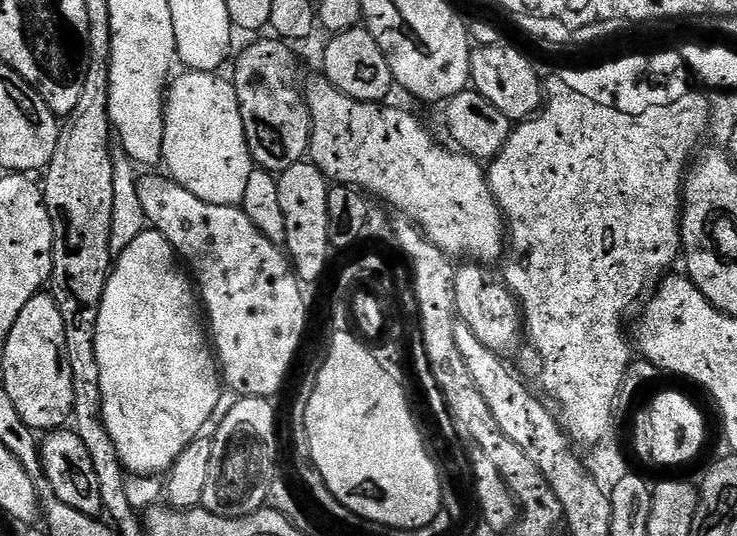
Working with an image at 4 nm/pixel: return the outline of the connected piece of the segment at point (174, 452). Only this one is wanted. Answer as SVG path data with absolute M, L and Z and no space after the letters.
M155 230L147 231L138 233L125 246L124 253L115 257L114 267L108 273L98 310L96 357L104 425L118 450L118 458L137 477L159 477L171 469L178 454L190 446L193 438L209 427L208 419L220 404L222 373L202 323L198 296L189 273L178 263L176 251L166 237Z

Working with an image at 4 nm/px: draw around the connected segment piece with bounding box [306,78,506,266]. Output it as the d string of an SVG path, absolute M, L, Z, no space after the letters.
M319 78L320 80L314 80L310 86L312 89L307 89L306 99L308 101L308 113L312 119L312 141L308 144L308 150L310 153L311 163L316 164L323 170L325 176L329 181L335 182L340 186L351 186L357 190L363 190L365 193L377 196L380 200L385 200L392 208L397 208L397 213L403 214L413 221L417 228L424 233L430 240L432 240L434 246L440 247L441 250L446 252L449 257L463 258L465 261L478 264L481 266L492 266L496 260L499 261L506 252L506 225L504 217L500 214L500 208L496 204L496 199L492 196L492 191L488 185L488 177L485 169L482 167L481 161L472 159L471 156L465 156L459 151L453 150L451 147L443 148L440 144L435 144L432 141L430 133L424 129L424 124L416 116L411 116L408 112L403 112L400 108L388 108L384 109L379 103L367 104L365 100L355 100L350 98L346 94L342 94L338 89L331 87L327 79Z

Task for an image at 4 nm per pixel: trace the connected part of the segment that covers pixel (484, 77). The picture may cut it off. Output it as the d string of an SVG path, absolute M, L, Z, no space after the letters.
M507 42L484 47L473 47L470 58L470 84L474 91L494 110L502 110L506 118L514 122L524 122L536 115L542 108L540 102L540 76L536 68L516 48L511 48Z

